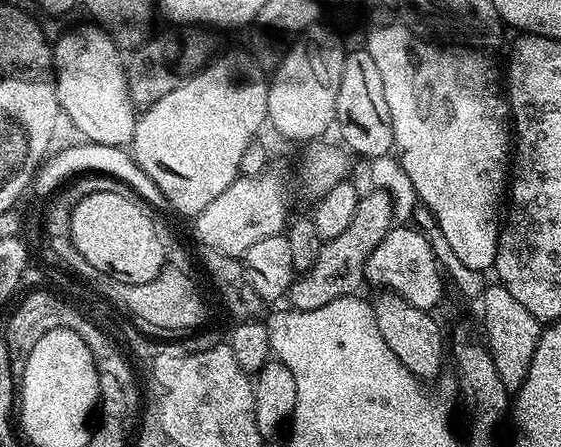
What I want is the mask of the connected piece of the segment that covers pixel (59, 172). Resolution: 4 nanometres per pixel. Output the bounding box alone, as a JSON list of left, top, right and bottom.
[32,141,169,210]

